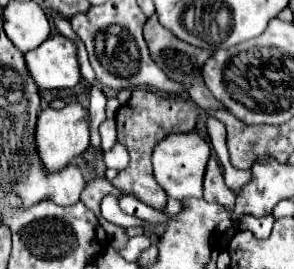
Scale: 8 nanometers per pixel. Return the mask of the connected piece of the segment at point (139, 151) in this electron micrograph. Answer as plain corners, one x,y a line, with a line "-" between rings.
134,89
132,91
132,99
122,105
116,113
116,123
118,123
118,141
128,149
130,153
130,163
124,171
118,173
118,177
112,181
114,187
124,189
124,191
134,191
134,195
154,207
154,209
164,209
166,205
166,193
164,189
160,189
160,185
156,183
154,175
152,175
152,151
158,145
158,141
162,141
164,135
170,133
180,133
186,125
184,131
190,131
198,121
198,105
194,105
190,99
180,97
168,97
162,95
158,91
152,89

